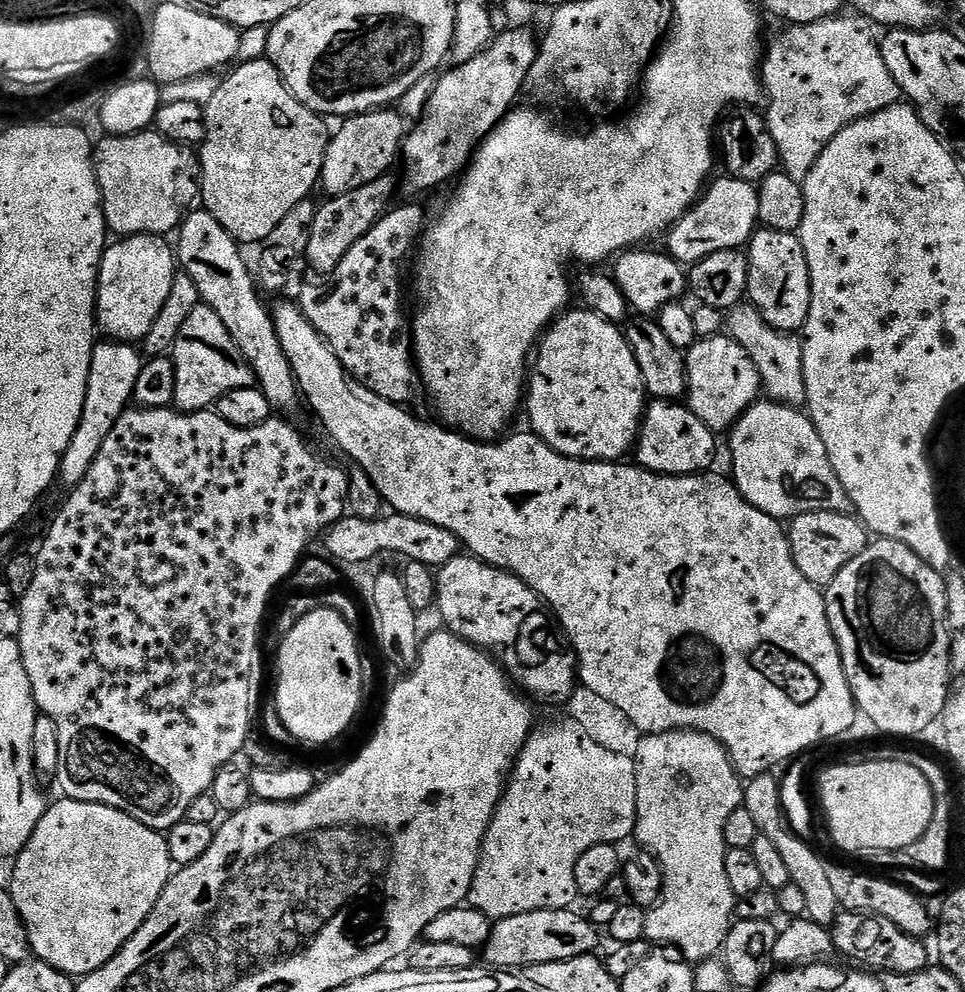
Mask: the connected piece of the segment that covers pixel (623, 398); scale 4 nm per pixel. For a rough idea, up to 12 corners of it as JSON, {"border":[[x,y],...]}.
{"border":[[587,310],[545,331],[531,431],[620,462],[644,418],[627,335]]}

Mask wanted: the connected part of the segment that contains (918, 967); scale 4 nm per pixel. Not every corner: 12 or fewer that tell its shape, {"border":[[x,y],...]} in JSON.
{"border":[[841,911],[837,953],[873,973],[914,974],[930,964],[919,936],[890,918]]}

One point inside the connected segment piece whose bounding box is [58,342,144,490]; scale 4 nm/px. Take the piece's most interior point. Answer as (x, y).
(114, 369)

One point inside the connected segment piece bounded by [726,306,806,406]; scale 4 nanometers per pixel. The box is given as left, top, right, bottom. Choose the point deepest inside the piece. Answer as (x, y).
(777, 356)

